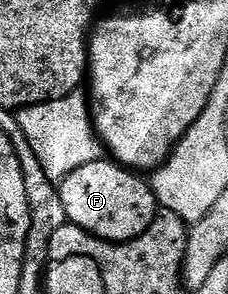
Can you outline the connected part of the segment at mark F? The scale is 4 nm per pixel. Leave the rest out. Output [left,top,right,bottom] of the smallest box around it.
[58,159,157,241]

